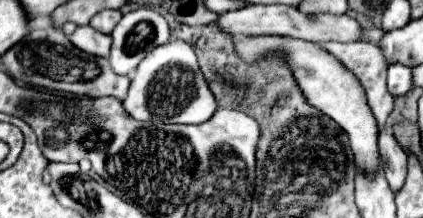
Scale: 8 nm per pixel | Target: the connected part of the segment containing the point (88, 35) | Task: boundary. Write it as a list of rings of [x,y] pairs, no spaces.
[[[78,26],[70,36],[70,42],[74,42],[74,46],[78,46],[80,50],[86,50],[88,54],[98,54],[108,58],[112,38],[108,34],[94,30],[92,26]]]

